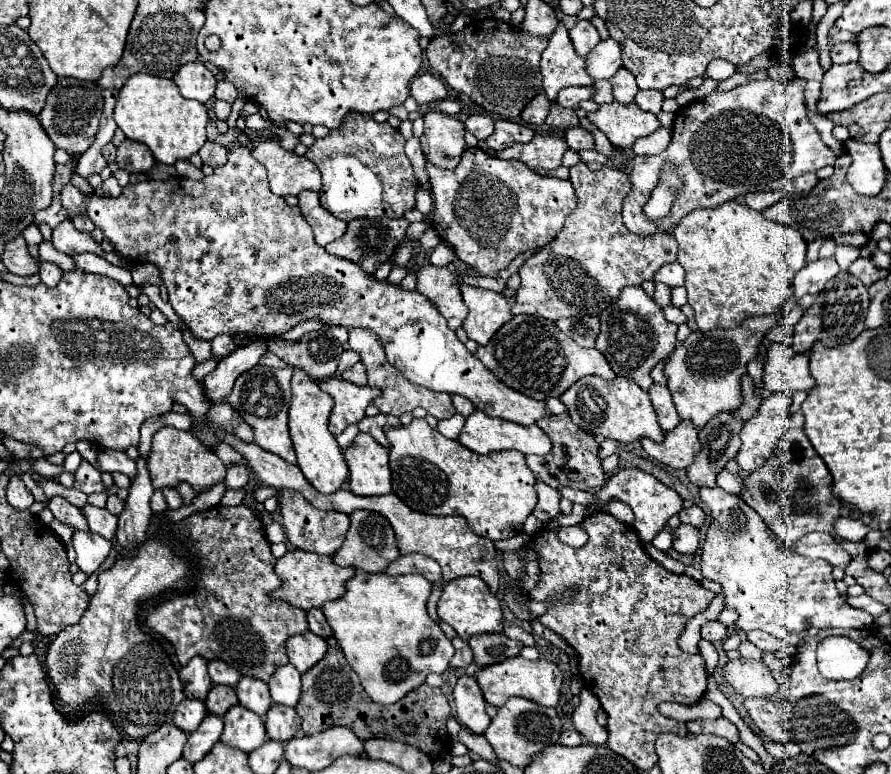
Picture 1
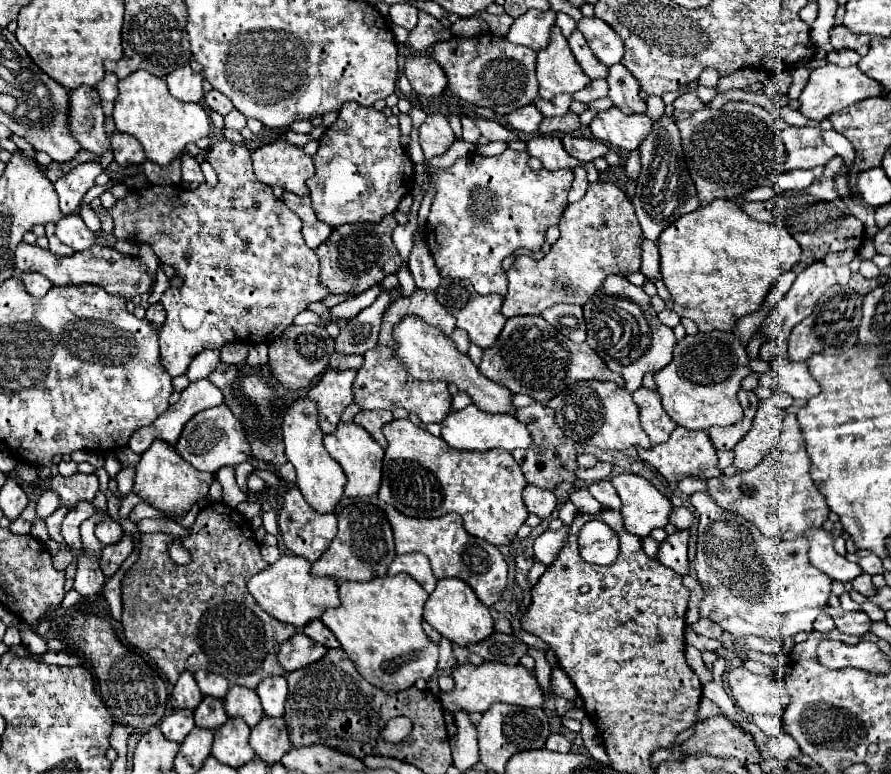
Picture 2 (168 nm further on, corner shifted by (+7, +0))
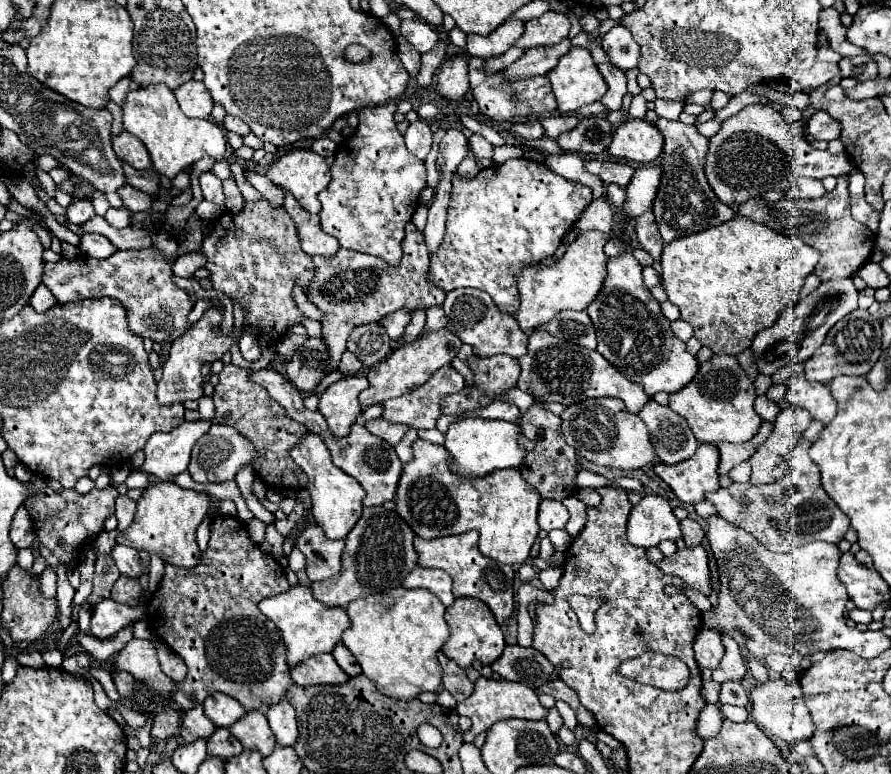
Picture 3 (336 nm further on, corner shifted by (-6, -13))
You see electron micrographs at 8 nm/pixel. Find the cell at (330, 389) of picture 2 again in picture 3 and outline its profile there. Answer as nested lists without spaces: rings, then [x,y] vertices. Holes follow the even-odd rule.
[[[363,373],[343,377],[341,381],[327,387],[319,397],[319,413],[329,423],[329,429],[335,437],[347,437],[351,425],[361,415],[359,393],[369,387],[369,381]]]

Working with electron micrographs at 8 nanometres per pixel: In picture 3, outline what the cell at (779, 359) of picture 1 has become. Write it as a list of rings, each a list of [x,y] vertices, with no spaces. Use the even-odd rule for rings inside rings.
[[[793,377],[787,383],[787,401],[793,407],[803,407],[811,413],[813,419],[829,423],[837,413],[837,403],[829,393],[829,387],[823,383],[807,381],[805,377]]]

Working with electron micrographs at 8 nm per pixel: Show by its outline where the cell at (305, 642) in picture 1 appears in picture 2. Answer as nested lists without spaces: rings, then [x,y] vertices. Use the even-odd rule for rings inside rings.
[[[296,632],[296,636],[288,638],[288,640],[280,646],[278,660],[280,660],[280,666],[282,666],[286,672],[292,672],[292,670],[304,668],[304,666],[308,666],[308,664],[312,664],[312,662],[318,662],[326,652],[328,652],[326,646],[314,642],[312,638],[308,638],[308,636],[302,634],[302,632]]]

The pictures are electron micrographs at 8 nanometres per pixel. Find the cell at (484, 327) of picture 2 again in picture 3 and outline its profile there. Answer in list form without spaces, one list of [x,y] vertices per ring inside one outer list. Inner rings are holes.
[[[455,289],[449,291],[443,303],[447,313],[447,329],[457,333],[463,343],[469,343],[479,357],[493,357],[493,355],[509,355],[513,359],[521,357],[527,351],[527,335],[517,325],[517,319],[509,313],[497,309],[491,297],[479,289]]]

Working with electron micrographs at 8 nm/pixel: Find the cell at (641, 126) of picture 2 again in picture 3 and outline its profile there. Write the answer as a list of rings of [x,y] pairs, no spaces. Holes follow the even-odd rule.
[[[625,119],[613,133],[609,153],[613,157],[651,163],[661,155],[663,135],[645,119]]]

